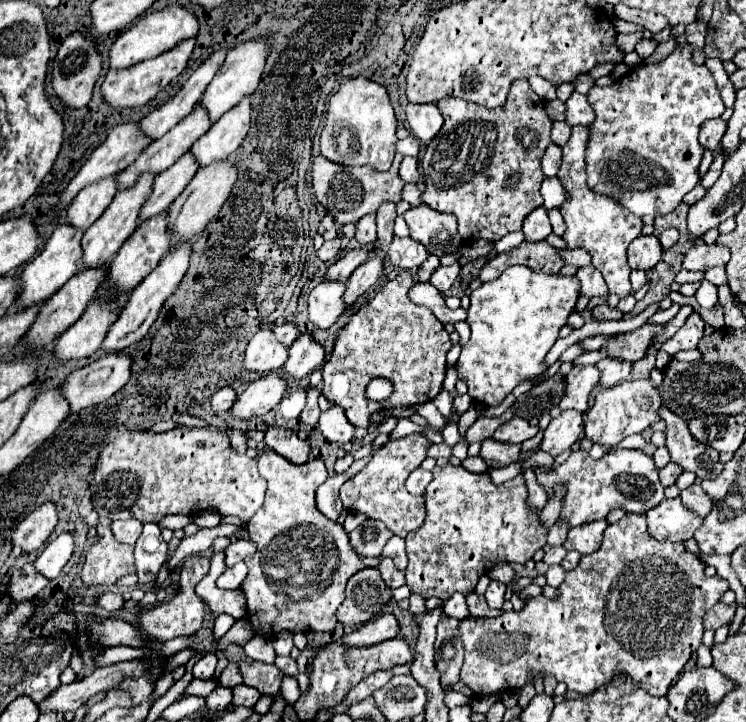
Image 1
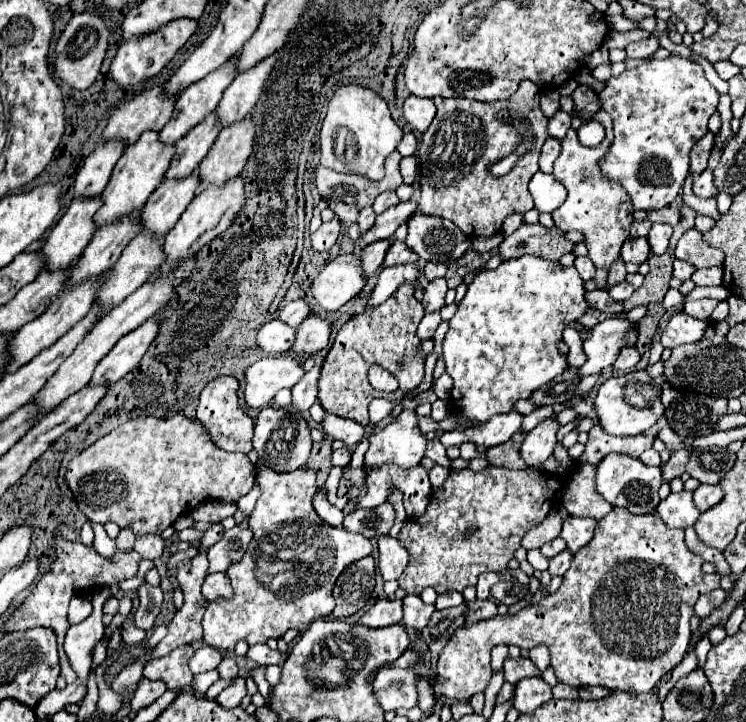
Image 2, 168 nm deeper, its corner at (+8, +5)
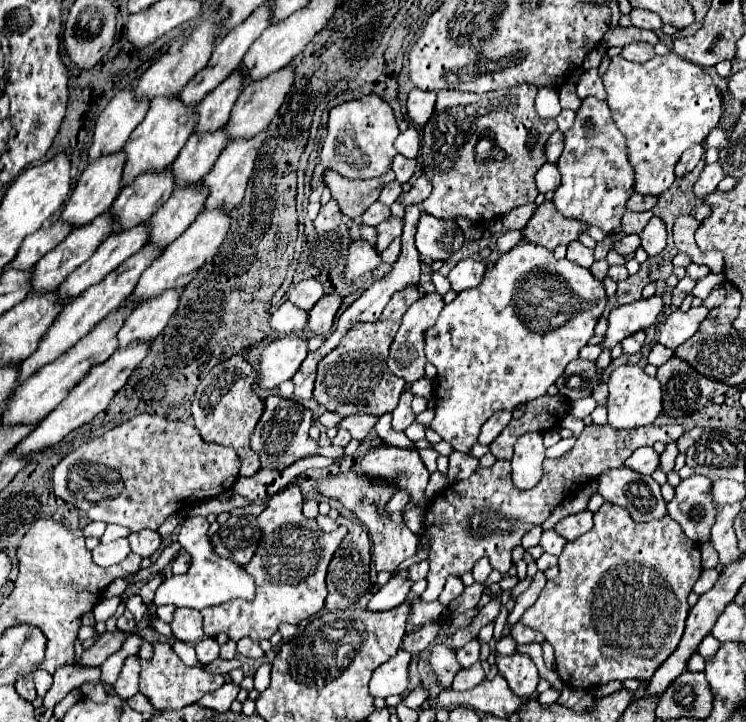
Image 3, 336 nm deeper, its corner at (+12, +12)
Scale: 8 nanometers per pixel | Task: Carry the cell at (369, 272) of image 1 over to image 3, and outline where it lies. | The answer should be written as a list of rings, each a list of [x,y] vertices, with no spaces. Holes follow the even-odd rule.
[[[390,216],[388,220],[384,220],[382,224],[376,226],[376,232],[378,232],[378,236],[376,236],[374,248],[376,248],[376,252],[380,254],[380,252],[384,252],[384,248],[390,246],[390,242],[392,242],[394,238],[398,238],[398,236],[402,234],[402,220]]]

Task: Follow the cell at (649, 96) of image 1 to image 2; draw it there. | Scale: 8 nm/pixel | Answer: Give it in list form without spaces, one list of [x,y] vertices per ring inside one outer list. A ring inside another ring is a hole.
[[[670,55],[662,61],[650,59],[640,67],[626,69],[618,77],[610,77],[598,97],[602,109],[608,111],[614,121],[614,143],[606,153],[606,159],[602,161],[604,177],[618,181],[628,191],[634,209],[654,211],[666,207],[668,203],[672,203],[672,199],[676,199],[678,191],[684,185],[684,179],[688,175],[690,149],[700,137],[704,137],[704,133],[708,133],[706,125],[712,113],[716,113],[720,99],[718,91],[708,83],[698,63]]]

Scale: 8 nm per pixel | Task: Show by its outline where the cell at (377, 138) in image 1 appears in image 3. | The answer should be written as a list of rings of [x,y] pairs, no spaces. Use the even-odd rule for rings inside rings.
[[[368,94],[356,100],[342,102],[330,110],[330,120],[328,120],[328,136],[324,140],[324,146],[320,150],[320,162],[328,170],[336,170],[346,178],[376,178],[386,174],[392,168],[392,160],[398,154],[394,148],[394,140],[400,134],[396,118],[392,108],[376,94]]]

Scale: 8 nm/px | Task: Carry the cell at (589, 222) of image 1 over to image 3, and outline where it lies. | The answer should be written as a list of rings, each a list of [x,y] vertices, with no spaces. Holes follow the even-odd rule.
[[[592,96],[582,100],[582,108],[576,112],[574,126],[564,134],[564,150],[556,166],[562,174],[562,184],[554,192],[552,202],[564,218],[598,226],[606,234],[620,226],[622,214],[626,212],[626,202],[634,194],[634,170],[628,162],[624,136],[616,128],[610,108],[604,100]],[[586,118],[592,118],[592,130],[584,128]]]

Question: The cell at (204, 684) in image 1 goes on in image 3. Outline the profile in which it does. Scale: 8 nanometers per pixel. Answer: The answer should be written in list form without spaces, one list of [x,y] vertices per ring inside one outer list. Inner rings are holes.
[[[216,658],[212,664],[206,664],[204,666],[204,670],[206,672],[212,672],[212,674],[226,674],[226,672],[230,672],[230,670],[234,670],[234,668],[238,668],[240,666],[240,660],[220,660],[220,658]]]

